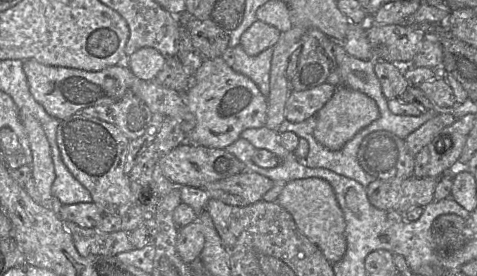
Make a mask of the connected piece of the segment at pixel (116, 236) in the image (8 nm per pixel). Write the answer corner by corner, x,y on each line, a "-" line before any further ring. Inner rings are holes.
63,221
71,234
78,253
89,255
116,256
135,249
129,240
129,233
121,230
113,233
98,232
95,228
82,228
71,221

